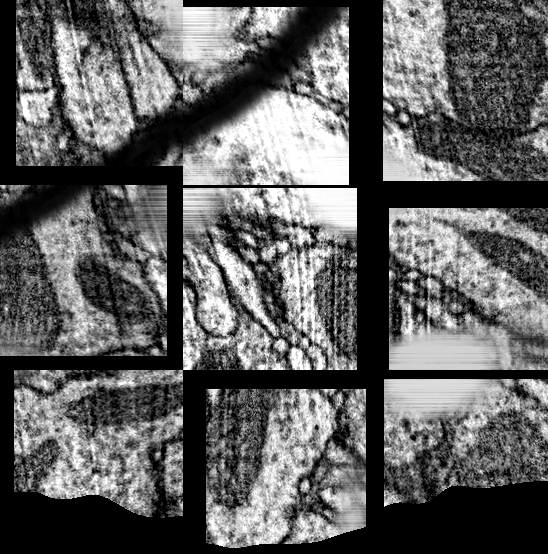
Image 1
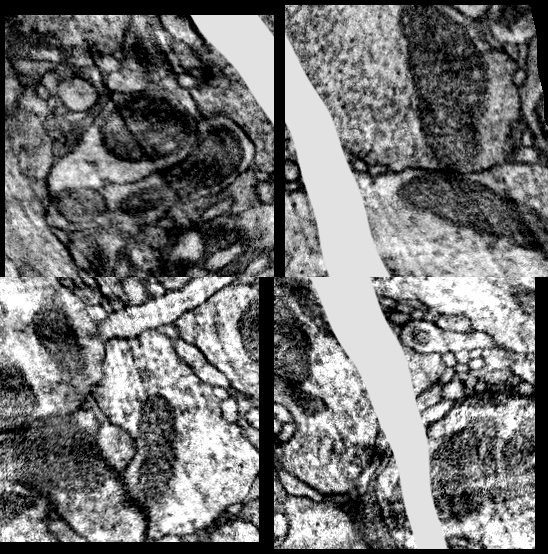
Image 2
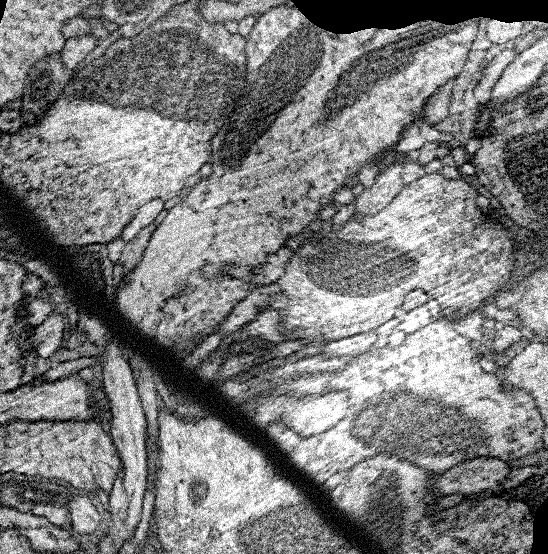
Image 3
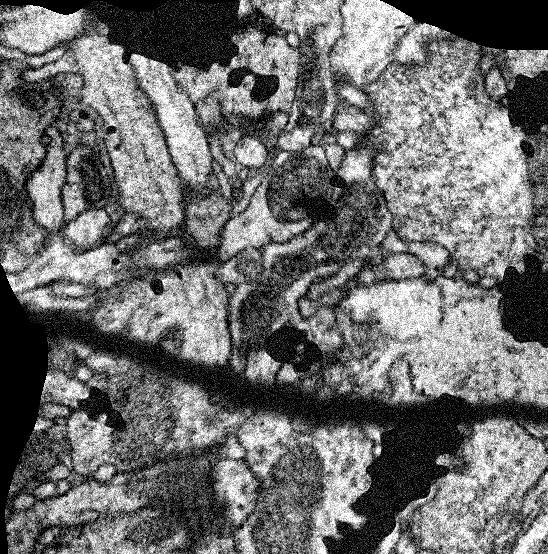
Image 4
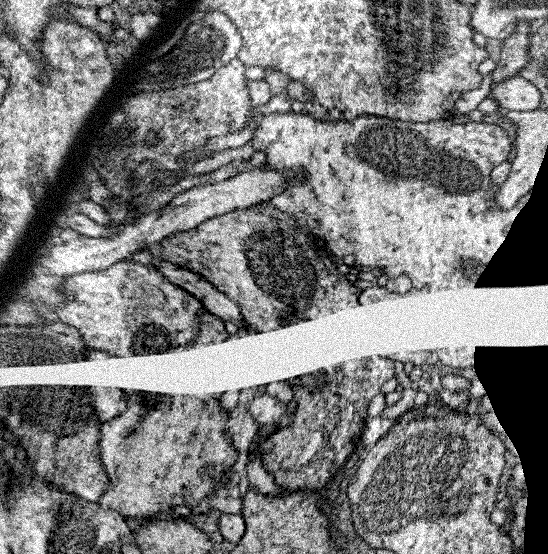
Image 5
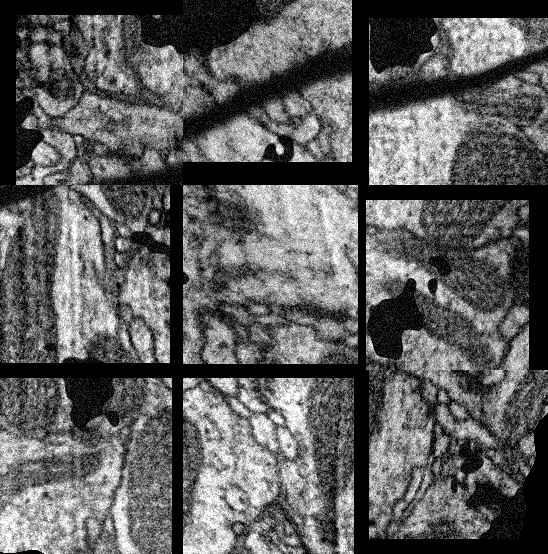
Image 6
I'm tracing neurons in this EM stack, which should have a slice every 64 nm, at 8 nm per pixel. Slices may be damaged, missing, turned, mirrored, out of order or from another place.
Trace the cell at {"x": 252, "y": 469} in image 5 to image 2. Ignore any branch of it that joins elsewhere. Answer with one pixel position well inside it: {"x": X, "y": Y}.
{"x": 292, "y": 484}

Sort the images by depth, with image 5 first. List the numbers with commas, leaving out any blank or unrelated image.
5, 2, 4, 3, 1, 6

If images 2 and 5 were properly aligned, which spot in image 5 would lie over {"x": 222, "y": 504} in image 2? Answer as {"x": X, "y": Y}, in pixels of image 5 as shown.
{"x": 175, "y": 504}

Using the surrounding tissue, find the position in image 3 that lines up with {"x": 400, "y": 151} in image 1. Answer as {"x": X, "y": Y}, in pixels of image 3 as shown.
{"x": 231, "y": 191}

